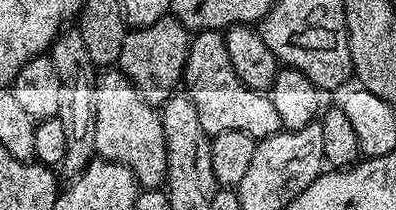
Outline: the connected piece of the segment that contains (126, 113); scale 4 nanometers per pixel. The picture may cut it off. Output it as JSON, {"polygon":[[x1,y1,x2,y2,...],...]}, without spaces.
{"polygon":[[106,68,98,75,96,84,95,155,103,162,119,162,132,172,139,187,158,188,166,181,168,172,168,148,164,136,162,115,149,106,140,92,117,68]]}

